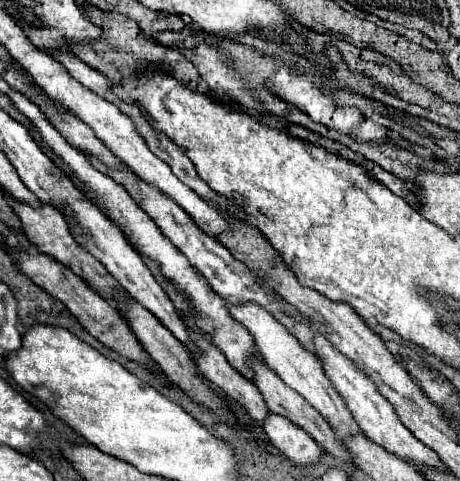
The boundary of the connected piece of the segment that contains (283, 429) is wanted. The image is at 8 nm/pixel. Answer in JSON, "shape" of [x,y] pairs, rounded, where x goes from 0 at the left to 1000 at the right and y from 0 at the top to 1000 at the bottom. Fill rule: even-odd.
{"shape":[[[585,859],[572,879],[589,925],[611,938],[637,967],[685,967],[698,954],[698,929],[628,871]]]}

